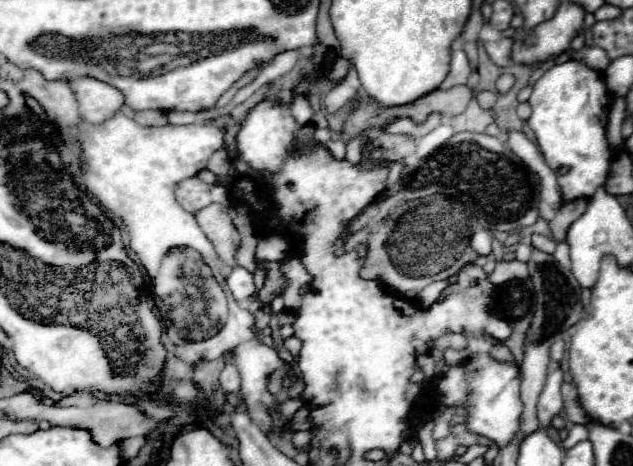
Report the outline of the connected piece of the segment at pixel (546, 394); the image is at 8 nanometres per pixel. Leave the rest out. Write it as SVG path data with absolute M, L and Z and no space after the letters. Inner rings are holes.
M558 365L550 367L546 385L540 393L538 401L538 421L542 427L550 427L550 419L562 411L562 395L560 395L560 385L562 385L562 369Z

